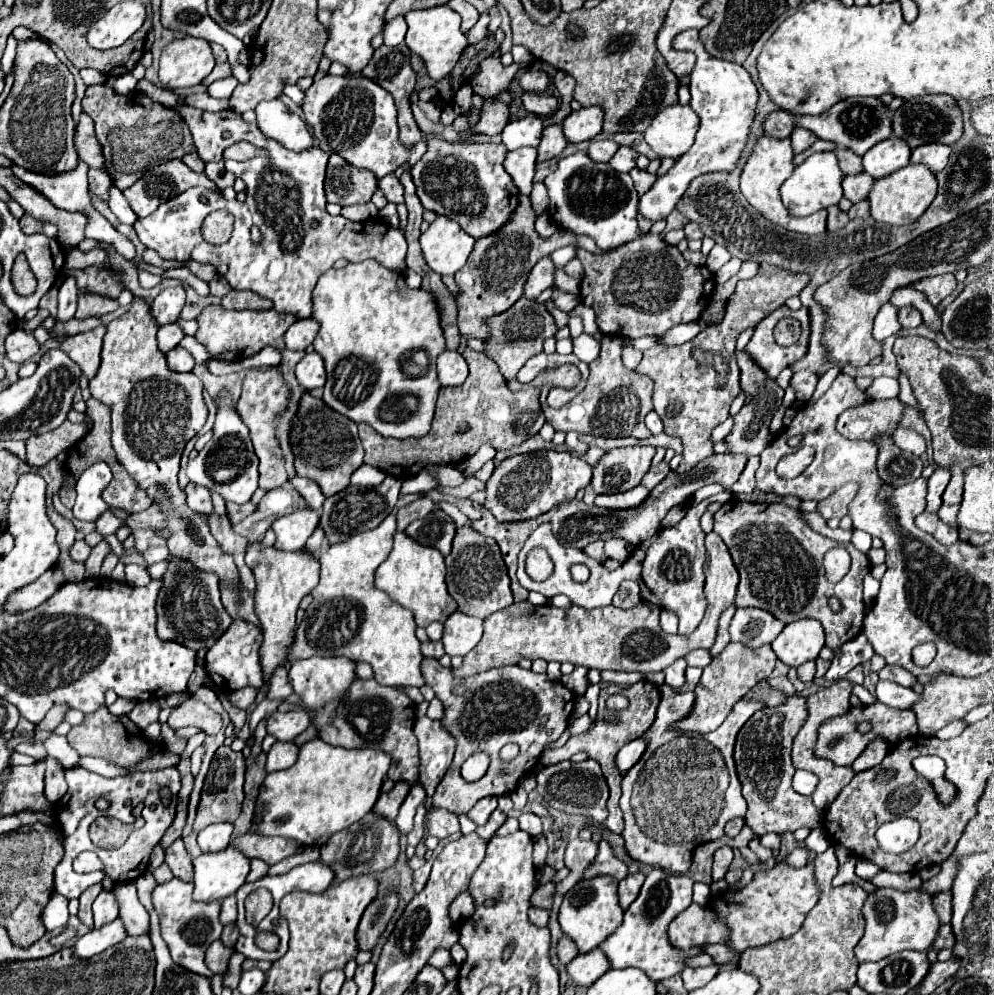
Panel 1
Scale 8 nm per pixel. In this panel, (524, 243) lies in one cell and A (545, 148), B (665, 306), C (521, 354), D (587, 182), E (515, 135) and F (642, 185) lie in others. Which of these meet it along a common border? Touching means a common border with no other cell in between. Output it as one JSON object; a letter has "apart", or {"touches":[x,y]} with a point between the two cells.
{"A":"apart","B":{"touches":[590,251]},"C":{"touches":[497,314]},"D":{"touches":[585,235]},"E":"apart","F":"apart"}

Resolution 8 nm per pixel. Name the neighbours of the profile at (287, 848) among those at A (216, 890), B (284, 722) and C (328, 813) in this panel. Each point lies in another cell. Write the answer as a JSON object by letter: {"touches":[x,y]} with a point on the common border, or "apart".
{"A":{"touches":[241,852]},"B":"apart","C":{"touches":[279,836]}}

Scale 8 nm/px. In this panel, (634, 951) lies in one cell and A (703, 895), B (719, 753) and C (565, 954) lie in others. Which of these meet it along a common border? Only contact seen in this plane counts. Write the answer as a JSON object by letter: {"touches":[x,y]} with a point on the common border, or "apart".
{"A":{"touches":[692,891]},"B":{"touches":[668,871]},"C":"apart"}

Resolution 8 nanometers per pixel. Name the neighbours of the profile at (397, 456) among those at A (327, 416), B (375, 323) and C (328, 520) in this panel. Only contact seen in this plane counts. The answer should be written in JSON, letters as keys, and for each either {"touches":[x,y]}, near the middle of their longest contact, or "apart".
{"A":{"touches":[361,443]},"B":{"touches":[407,438]},"C":{"touches":[395,476]}}

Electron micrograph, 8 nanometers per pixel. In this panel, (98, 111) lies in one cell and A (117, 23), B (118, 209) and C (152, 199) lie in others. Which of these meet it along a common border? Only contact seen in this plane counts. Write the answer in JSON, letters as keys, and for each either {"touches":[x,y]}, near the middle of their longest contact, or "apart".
{"A":"apart","B":{"touches":[117,188]},"C":{"touches":[148,167]}}

